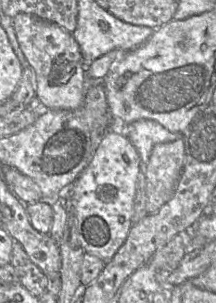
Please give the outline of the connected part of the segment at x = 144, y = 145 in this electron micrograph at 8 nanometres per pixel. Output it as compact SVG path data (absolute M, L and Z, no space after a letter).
M152 119L136 120L124 125L123 128L113 126L112 130L122 131L132 142L140 157L140 170L144 173L154 145L182 139L181 133L171 132Z

